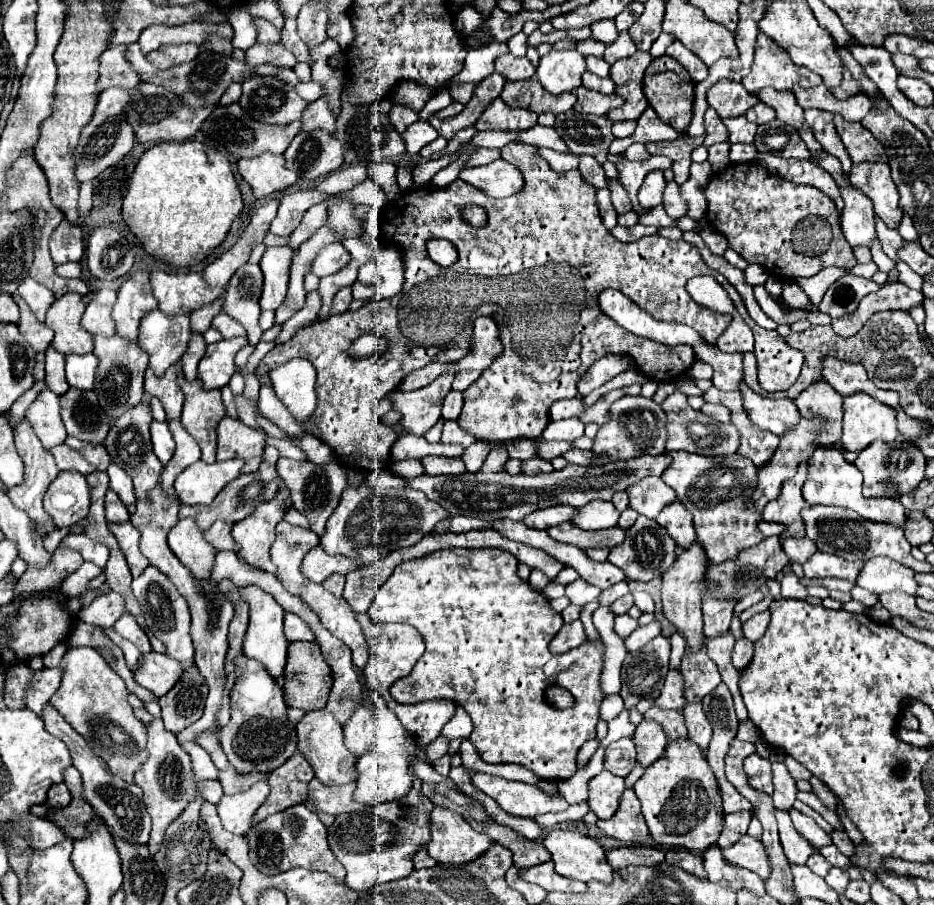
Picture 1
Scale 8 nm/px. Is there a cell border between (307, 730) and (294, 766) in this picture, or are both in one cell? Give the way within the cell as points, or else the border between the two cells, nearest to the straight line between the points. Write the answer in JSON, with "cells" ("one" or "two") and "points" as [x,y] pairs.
{"cells":"two","points":[[297,751],[300,752],[300,754],[303,754],[308,759],[310,766],[312,766],[313,768],[315,777]]}

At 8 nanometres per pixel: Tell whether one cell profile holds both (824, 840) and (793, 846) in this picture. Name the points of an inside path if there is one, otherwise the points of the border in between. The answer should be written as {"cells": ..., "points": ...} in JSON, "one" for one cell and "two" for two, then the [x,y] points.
{"cells":"two","points":[[788,811],[794,828],[818,850]]}

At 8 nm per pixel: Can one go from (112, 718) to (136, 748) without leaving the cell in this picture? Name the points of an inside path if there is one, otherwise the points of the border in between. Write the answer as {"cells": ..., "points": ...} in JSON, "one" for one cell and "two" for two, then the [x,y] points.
{"cells":"one","points":[[120,737]]}

